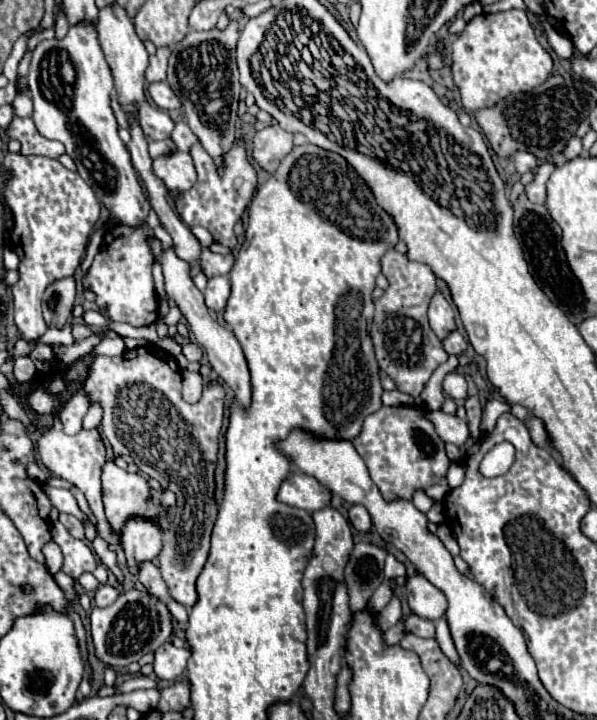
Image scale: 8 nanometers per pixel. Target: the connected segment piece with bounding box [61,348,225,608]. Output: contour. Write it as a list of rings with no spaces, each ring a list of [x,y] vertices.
[[[157,348],[127,350],[121,356],[97,356],[83,390],[89,398],[77,394],[63,408],[63,430],[71,436],[77,434],[91,402],[101,402],[105,410],[101,422],[103,436],[113,446],[115,456],[137,464],[147,476],[159,480],[163,488],[177,494],[173,524],[163,534],[159,568],[171,596],[185,608],[191,608],[197,602],[195,580],[207,562],[209,538],[219,508],[213,498],[213,474],[219,450],[217,438],[223,424],[225,392],[219,384],[209,384],[201,402],[187,404],[181,398],[179,364],[173,356],[167,356]]]

